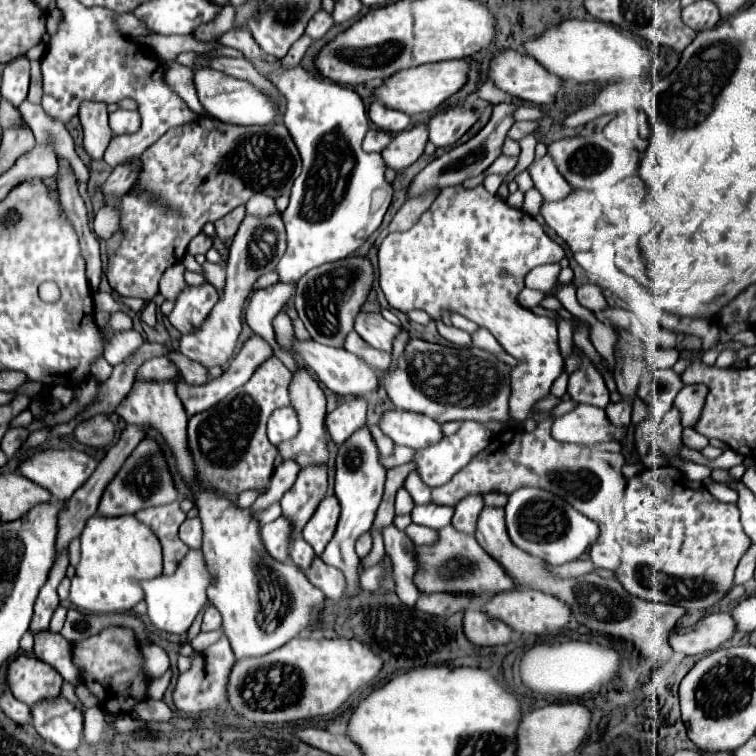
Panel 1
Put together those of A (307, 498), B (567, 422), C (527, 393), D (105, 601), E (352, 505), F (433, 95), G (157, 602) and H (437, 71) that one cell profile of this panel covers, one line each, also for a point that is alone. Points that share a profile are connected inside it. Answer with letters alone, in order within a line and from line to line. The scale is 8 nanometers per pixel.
A
B
C
D
E
F H
G

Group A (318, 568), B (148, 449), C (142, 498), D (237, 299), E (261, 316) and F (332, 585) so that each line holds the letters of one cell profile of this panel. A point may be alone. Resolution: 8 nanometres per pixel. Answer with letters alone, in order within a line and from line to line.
A F
B C
D
E

